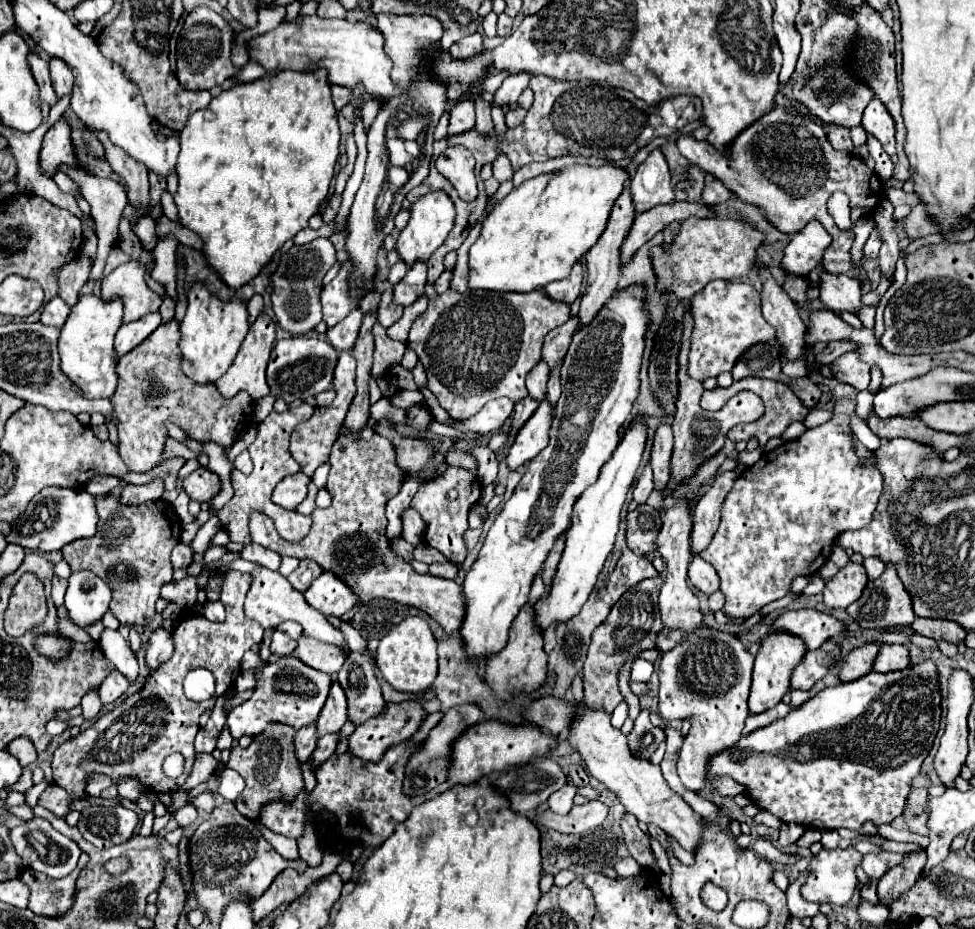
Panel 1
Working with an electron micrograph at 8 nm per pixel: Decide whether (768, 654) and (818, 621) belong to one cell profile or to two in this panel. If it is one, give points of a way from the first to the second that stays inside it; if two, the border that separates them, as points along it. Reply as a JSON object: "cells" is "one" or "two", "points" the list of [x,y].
{"cells":"two","points":[[772,629],[773,631],[786,630],[786,632],[791,632],[796,636],[800,636],[800,638],[803,638],[804,642],[807,644],[809,651]]}

